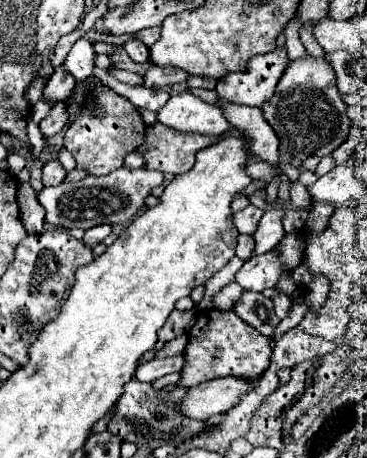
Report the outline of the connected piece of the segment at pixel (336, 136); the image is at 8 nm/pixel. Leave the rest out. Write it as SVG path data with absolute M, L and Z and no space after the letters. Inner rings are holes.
M307 54L289 62L285 68L273 98L261 106L265 120L281 140L279 154L285 160L303 162L309 156L323 158L347 140L351 132L351 120L347 116L347 104L343 102L335 84L335 70L325 58Z

